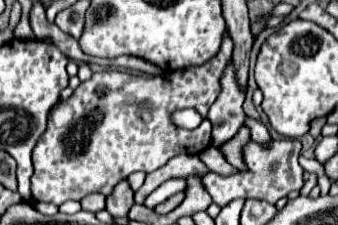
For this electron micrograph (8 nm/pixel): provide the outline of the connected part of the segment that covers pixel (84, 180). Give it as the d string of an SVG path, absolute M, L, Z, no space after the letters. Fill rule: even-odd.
M225 32L219 52L217 52L209 62L205 62L205 64L201 64L201 66L189 66L189 68L183 68L183 70L169 72L167 76L153 76L153 78L141 78L141 76L133 76L133 74L127 74L127 72L121 72L121 70L107 70L107 72L95 72L87 82L81 82L81 86L73 92L73 96L71 96L69 100L59 102L57 108L53 108L53 112L51 112L51 116L49 116L49 128L47 128L45 136L41 136L41 140L37 142L37 148L33 150L33 168L35 168L35 170L33 170L33 176L31 176L31 192L33 192L33 198L35 198L37 202L51 202L51 204L55 204L55 206L61 206L61 204L67 202L67 200L77 200L77 202L81 202L85 196L89 196L89 194L93 194L93 192L101 192L103 196L109 196L109 194L113 192L113 188L115 188L121 180L125 180L131 172L143 170L145 174L149 174L149 172L157 170L157 168L165 166L173 156L179 156L181 152L183 152L183 154L201 154L207 146L211 146L211 122L207 120L207 112L209 112L211 104L217 100L217 96L219 96L219 90L221 90L219 78L221 78L221 72L225 70L225 64L231 60L231 52L233 52L233 38L229 36L229 32ZM179 108L195 108L195 110L203 116L201 126L199 126L197 130L181 130L181 128L175 128L169 118L171 118L171 114L173 114L175 110L179 110Z

